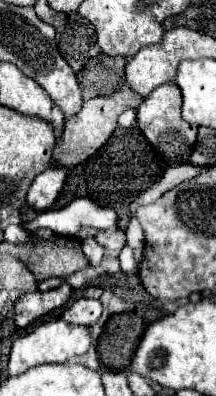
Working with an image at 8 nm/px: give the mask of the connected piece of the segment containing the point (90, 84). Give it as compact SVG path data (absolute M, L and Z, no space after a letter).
M106 54L94 56L76 74L78 84L82 88L82 96L94 98L120 90L126 84L124 66L126 66L126 58L110 58Z

